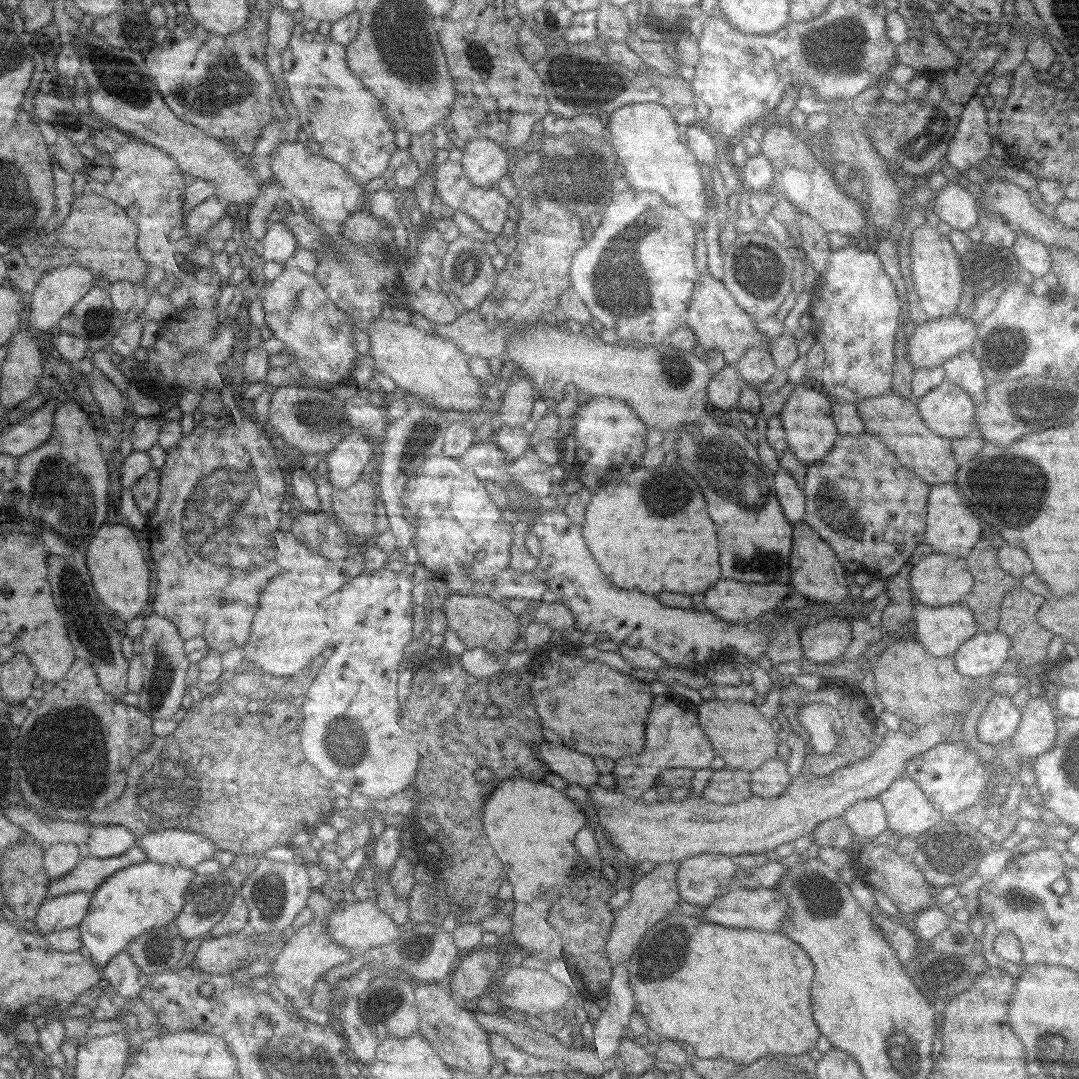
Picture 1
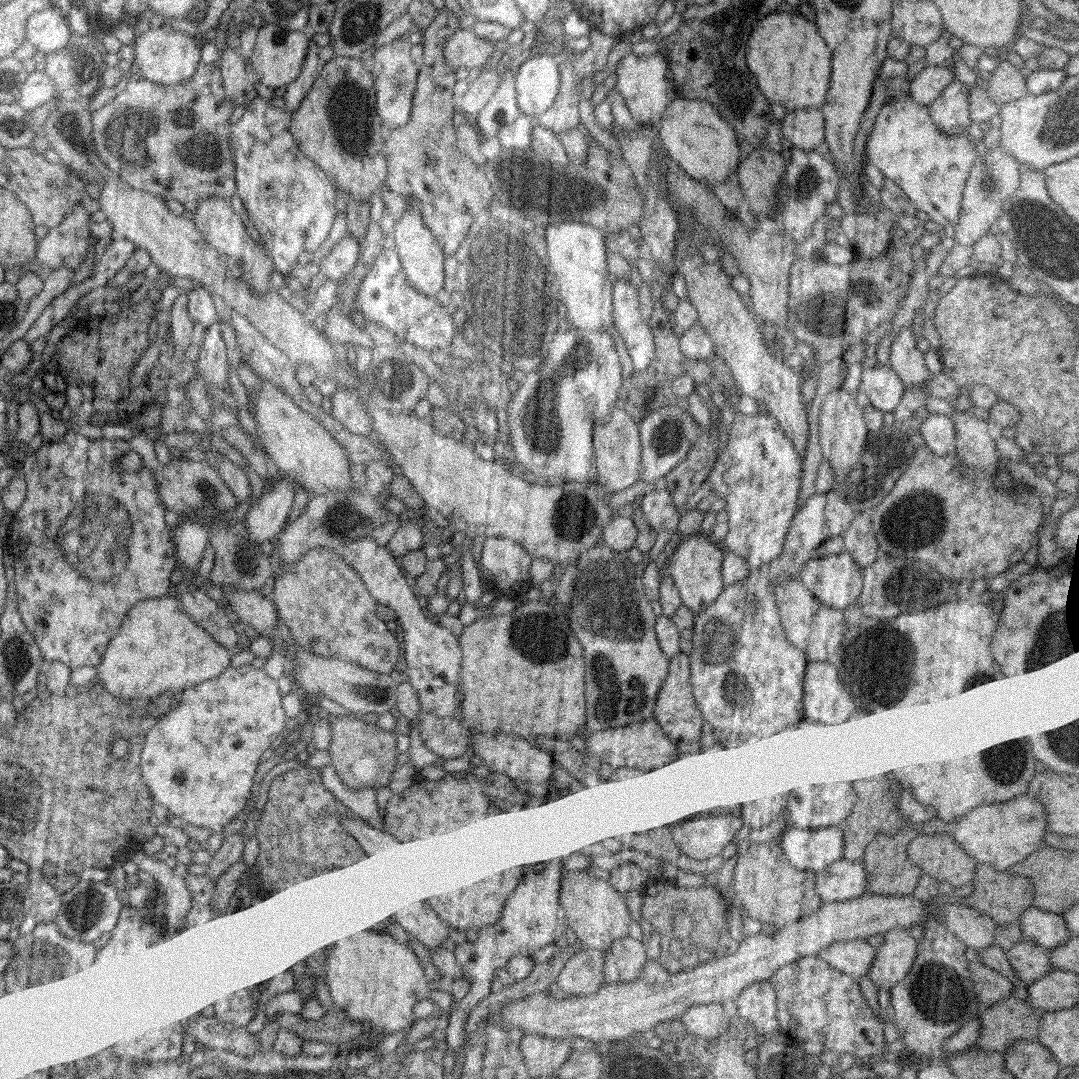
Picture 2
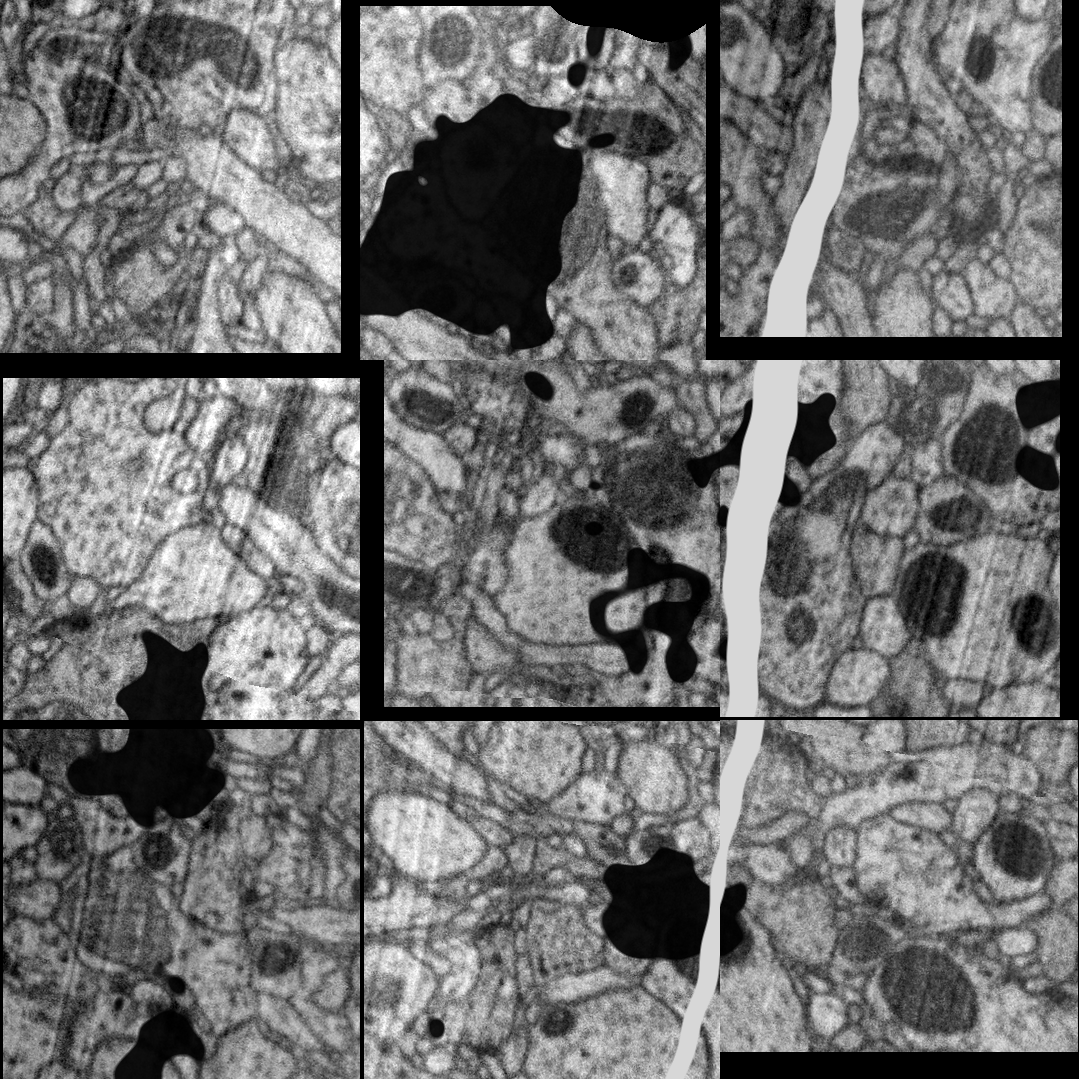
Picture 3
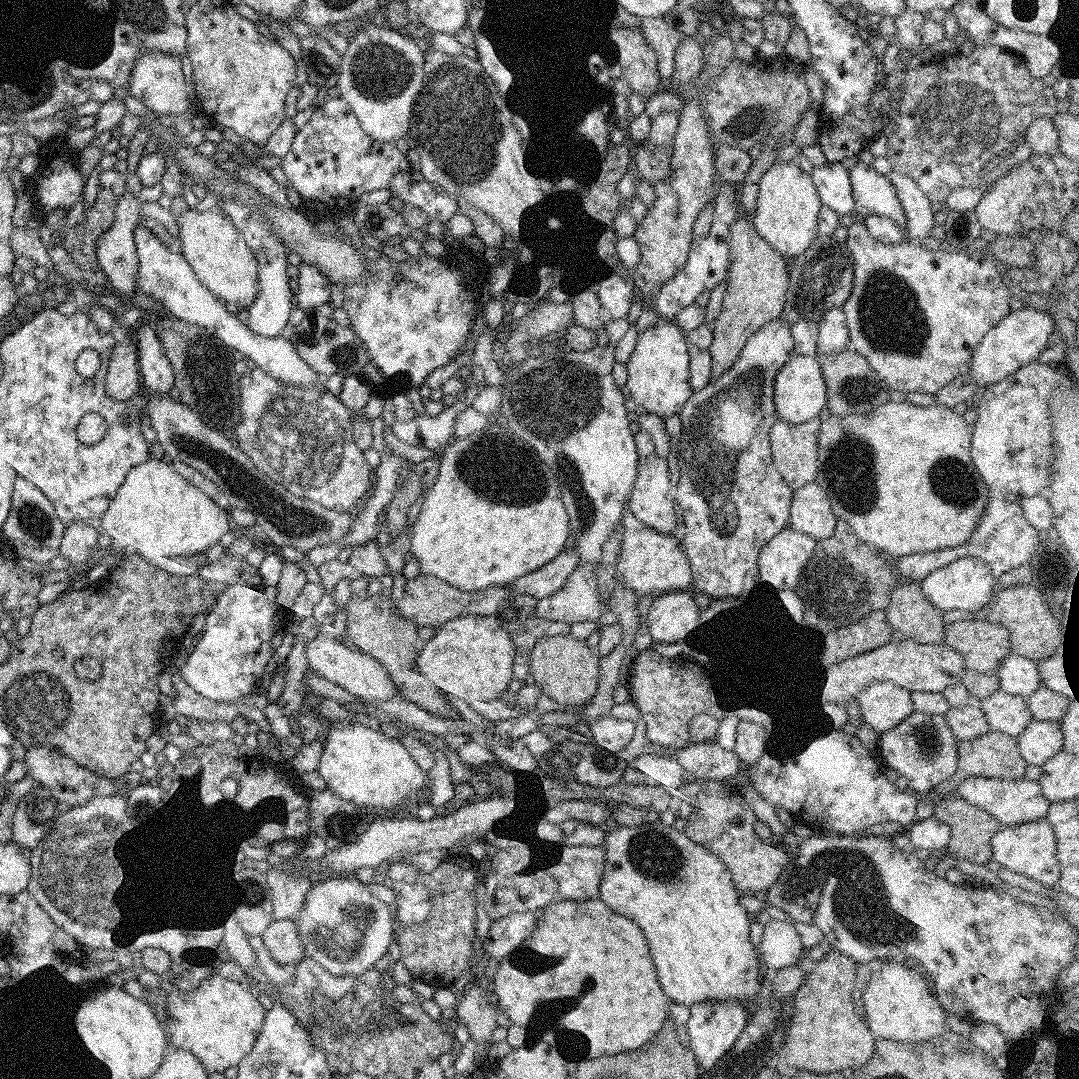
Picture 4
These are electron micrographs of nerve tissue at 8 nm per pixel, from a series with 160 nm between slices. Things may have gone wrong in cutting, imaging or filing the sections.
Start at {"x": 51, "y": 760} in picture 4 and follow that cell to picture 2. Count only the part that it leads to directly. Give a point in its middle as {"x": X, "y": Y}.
{"x": 45, "y": 900}

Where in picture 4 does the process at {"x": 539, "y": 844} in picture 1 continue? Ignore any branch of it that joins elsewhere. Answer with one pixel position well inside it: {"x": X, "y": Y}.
{"x": 362, "y": 766}

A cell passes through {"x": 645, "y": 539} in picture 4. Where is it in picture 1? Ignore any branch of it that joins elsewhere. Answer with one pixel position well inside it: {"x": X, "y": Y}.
{"x": 733, "y": 602}

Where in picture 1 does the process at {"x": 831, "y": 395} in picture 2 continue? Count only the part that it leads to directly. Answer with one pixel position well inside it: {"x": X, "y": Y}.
{"x": 935, "y": 261}

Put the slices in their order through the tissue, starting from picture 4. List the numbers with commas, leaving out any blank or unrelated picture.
4, 3, 2, 1

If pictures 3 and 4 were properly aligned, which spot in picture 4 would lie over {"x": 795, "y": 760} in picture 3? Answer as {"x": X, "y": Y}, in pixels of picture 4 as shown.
{"x": 699, "y": 676}

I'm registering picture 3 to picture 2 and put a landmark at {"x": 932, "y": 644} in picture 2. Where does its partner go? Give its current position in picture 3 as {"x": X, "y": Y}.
{"x": 996, "y": 577}

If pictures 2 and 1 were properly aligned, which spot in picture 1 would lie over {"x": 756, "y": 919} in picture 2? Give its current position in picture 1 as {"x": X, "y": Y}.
{"x": 888, "y": 707}

